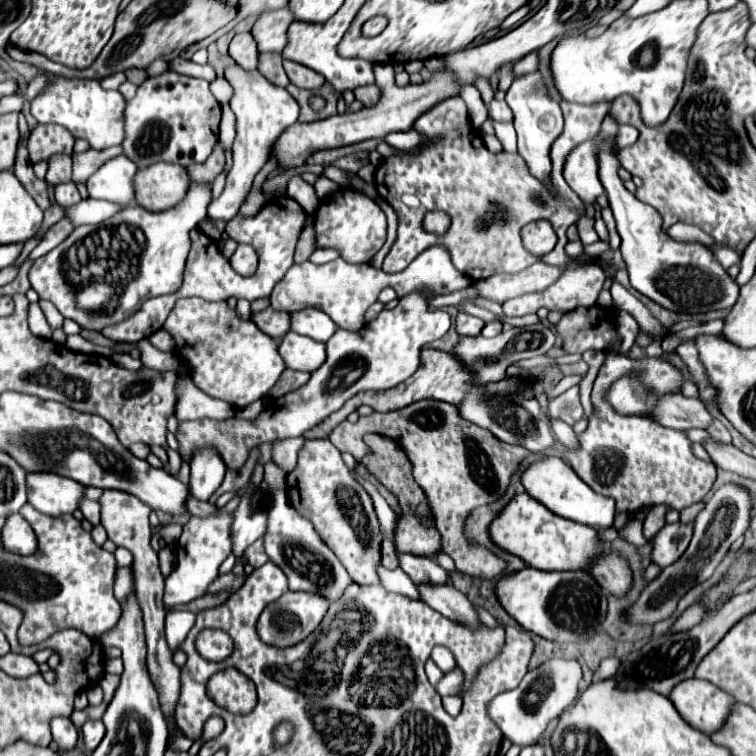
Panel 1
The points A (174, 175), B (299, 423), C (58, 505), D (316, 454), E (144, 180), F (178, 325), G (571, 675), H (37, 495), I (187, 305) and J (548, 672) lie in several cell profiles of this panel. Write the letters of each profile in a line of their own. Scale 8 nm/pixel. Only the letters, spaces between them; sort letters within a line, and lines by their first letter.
A E
B
C H
D
F I
G J

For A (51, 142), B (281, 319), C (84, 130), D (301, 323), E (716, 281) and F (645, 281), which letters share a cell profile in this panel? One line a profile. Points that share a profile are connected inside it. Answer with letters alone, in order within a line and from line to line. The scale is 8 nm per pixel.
A
B
C
D
E F

